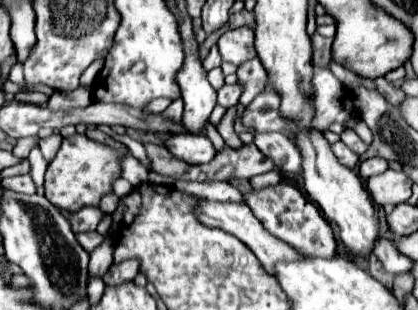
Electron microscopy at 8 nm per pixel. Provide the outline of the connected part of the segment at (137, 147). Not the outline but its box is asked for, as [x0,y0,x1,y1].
[97,125,150,171]

